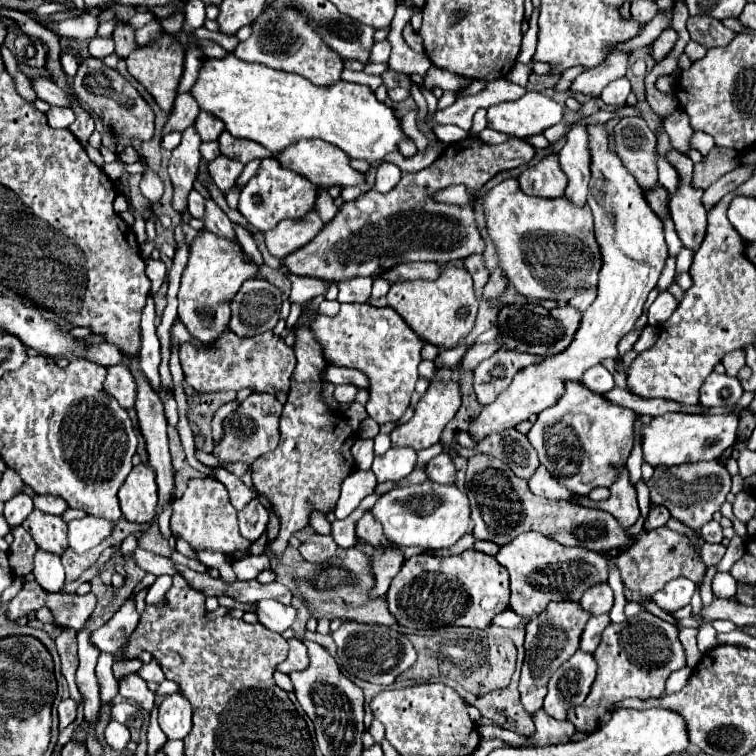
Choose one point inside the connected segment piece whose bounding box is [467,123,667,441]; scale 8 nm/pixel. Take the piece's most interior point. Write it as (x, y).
(630, 236)

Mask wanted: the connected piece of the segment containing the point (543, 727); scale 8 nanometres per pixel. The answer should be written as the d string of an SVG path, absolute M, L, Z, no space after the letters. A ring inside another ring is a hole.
M539 709L539 711L533 713L533 721L535 721L535 727L537 727L535 735L529 737L529 739L513 739L513 741L509 741L513 747L565 743L575 733L575 727L569 721L557 721L557 719L549 717L543 709Z

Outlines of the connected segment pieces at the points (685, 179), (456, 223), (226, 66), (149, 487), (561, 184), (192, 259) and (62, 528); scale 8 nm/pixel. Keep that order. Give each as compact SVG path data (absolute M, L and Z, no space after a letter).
M673 149L669 153L669 163L677 169L681 177L679 191L669 201L671 219L675 223L675 231L683 247L697 251L701 247L701 241L705 237L705 227L707 227L707 211L699 203L699 197L703 195L703 191L691 187L693 161L689 157Z
M473 137L451 143L427 169L405 173L389 193L371 189L359 199L343 203L337 217L305 247L287 255L283 265L293 275L337 283L351 277L377 277L383 269L407 261L449 263L483 253L485 241L479 235L473 207L437 203L433 195L449 185L465 185L469 193L475 193L497 173L525 165L533 157L535 147L515 137L499 145L489 145Z
M227 55L223 59L205 59L199 69L199 77L191 87L191 95L201 111L207 111L223 121L227 133L261 143L273 155L299 139L323 139L343 149L351 159L365 159L371 165L379 165L387 153L397 151L397 143L401 139L407 139L399 127L399 119L393 115L393 109L385 103L379 103L375 95L363 85L339 81L327 89L319 89L309 81L303 81L303 77L295 77L293 73L279 73L277 69L267 69L259 63L247 63L235 55Z
M137 465L127 475L119 493L119 507L127 521L149 523L155 519L158 504L158 488L155 473L149 465Z
M547 155L539 165L519 175L519 189L525 195L555 199L563 197L565 187L567 187L567 175L559 169L557 155Z
M203 229L189 247L189 263L181 277L179 289L179 319L187 331L203 343L213 343L227 329L231 319L231 301L237 295L243 281L259 271L257 265L243 263L243 251L233 241L225 237L215 237L211 231Z
M33 509L33 513L23 521L23 529L33 537L37 547L47 553L63 555L67 549L67 523L61 517Z

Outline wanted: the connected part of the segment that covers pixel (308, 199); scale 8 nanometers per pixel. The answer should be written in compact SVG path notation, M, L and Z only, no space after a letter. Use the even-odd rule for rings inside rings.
M273 157L263 159L261 167L255 177L249 179L249 183L241 189L239 195L239 213L259 231L273 229L283 219L301 219L309 211L313 211L315 205L317 187L311 185L305 177L299 177L297 173L291 173L289 169L283 169Z

